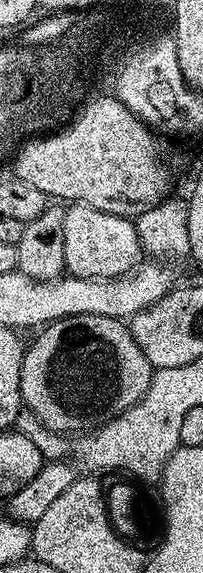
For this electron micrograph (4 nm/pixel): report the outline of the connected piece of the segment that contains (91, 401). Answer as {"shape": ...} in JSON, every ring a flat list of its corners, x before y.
{"shape":[[82,314,53,320,35,333,36,341,24,350,20,398,23,407,36,416,50,432,83,434,120,416,146,394,154,371,152,364,134,342,131,327,124,320,102,314]]}

